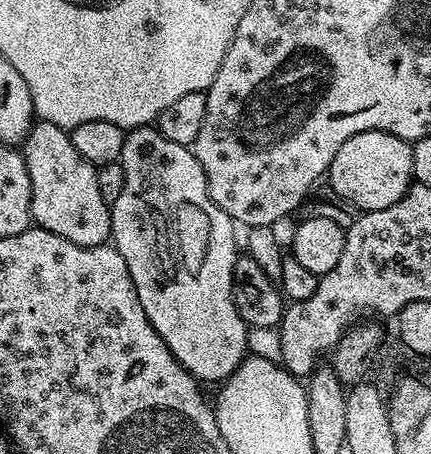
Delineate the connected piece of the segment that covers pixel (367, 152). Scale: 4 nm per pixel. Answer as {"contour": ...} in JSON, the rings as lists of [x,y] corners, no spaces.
{"contour":[[[362,131],[338,147],[338,155],[334,155],[330,163],[326,181],[332,184],[338,196],[345,197],[340,199],[349,206],[357,205],[357,210],[390,207],[390,203],[398,203],[409,185],[413,184],[412,145],[386,131]]]}

